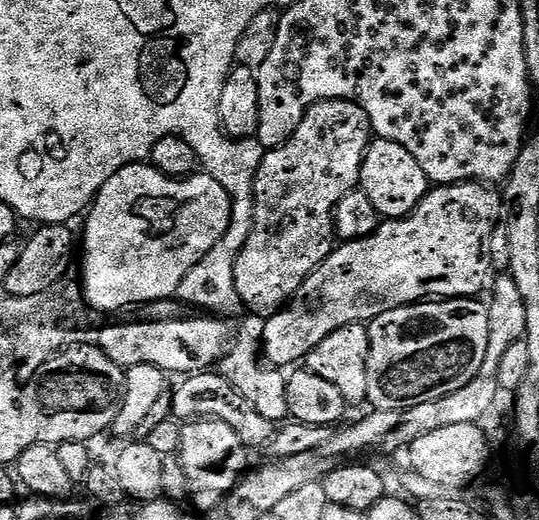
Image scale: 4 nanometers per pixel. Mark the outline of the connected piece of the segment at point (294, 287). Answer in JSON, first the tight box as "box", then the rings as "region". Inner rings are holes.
{"box":[233,99,373,321],"region":[[[327,99],[323,103],[313,105],[305,113],[301,125],[290,135],[281,147],[270,148],[264,154],[261,165],[257,169],[255,178],[255,224],[253,233],[249,233],[249,241],[245,241],[245,249],[241,249],[241,257],[237,257],[237,269],[233,269],[233,277],[237,281],[237,293],[241,297],[244,308],[248,312],[252,311],[255,315],[260,315],[260,320],[266,321],[272,315],[282,311],[284,307],[290,304],[291,300],[300,294],[303,282],[316,271],[316,269],[328,259],[337,246],[337,236],[335,233],[335,210],[342,199],[351,191],[359,187],[359,178],[361,177],[361,165],[363,158],[367,155],[367,148],[370,147],[373,138],[371,122],[361,109],[361,105],[350,103],[344,99]]]}

